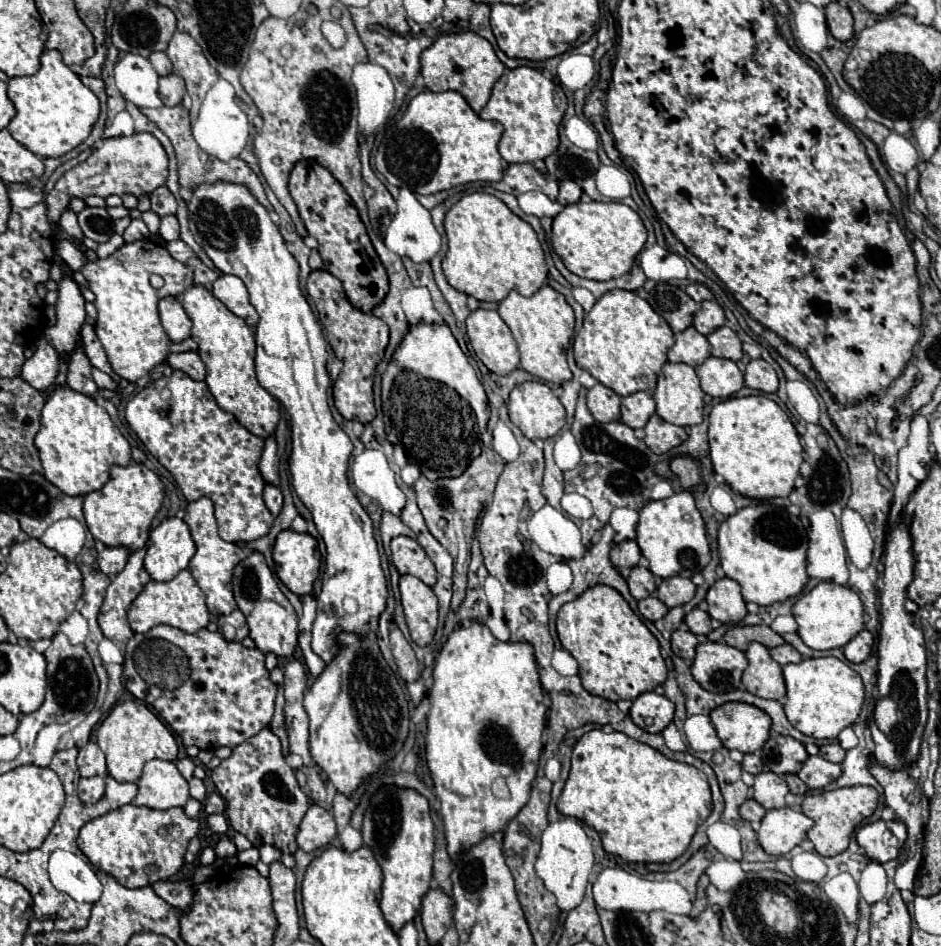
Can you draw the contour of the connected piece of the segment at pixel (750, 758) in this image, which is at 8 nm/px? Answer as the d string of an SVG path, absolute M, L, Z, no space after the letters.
M745 754L741 766L749 774L759 774L763 770L763 762L761 762L761 756L759 754Z

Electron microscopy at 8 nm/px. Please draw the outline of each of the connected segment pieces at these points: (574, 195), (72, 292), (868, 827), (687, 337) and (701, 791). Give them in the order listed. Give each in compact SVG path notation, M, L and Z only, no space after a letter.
M559 182L559 196L557 196L557 202L561 202L563 206L569 206L569 204L575 204L579 202L583 190L575 184L575 182Z
M63 276L59 282L59 300L57 300L57 324L45 330L47 340L55 350L71 354L79 342L79 332L85 322L85 300L73 278Z
M901 820L869 822L857 832L857 842L865 850L865 856L881 864L897 858L905 840L907 826Z
M693 326L675 334L675 344L667 352L669 362L683 362L693 368L703 364L711 356L711 346L703 334L699 334Z
M591 730L581 736L571 754L571 772L556 803L563 816L573 816L595 828L601 836L603 848L609 854L617 854L627 862L671 862L679 858L699 824L707 820L713 810L711 788L707 776L695 766L669 760L659 750L641 744L621 732Z

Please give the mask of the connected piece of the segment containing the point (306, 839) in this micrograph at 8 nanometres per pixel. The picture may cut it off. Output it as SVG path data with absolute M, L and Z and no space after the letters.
M311 804L297 830L297 846L305 852L313 852L321 846L331 844L335 834L337 828L333 816L325 808Z

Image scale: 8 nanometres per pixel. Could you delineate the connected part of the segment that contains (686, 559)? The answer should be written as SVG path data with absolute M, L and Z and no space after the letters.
M687 490L675 492L671 498L659 502L651 500L641 508L637 544L641 548L641 554L649 560L649 570L659 578L669 576L691 578L693 574L701 572L711 560L705 522L699 510L695 508L693 496Z

